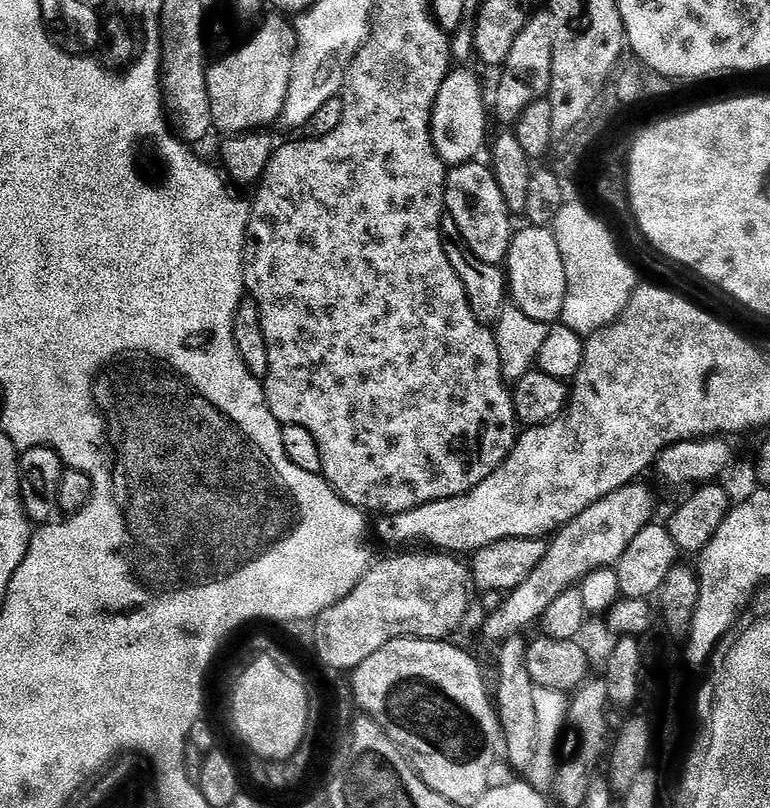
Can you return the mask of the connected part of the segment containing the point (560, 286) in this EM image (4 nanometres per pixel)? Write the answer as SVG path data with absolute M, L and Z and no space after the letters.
M527 225L522 230L517 229L508 246L504 269L509 290L508 296L516 308L522 310L528 318L533 318L534 321L540 321L543 324L549 325L559 319L562 306L565 305L566 274L562 264L561 251L558 250L557 238L549 227Z

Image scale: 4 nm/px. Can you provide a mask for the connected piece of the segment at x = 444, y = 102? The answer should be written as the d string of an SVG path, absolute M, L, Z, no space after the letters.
M451 71L439 87L429 112L429 134L432 148L448 166L471 163L486 140L486 110L480 100L480 84L464 71Z

